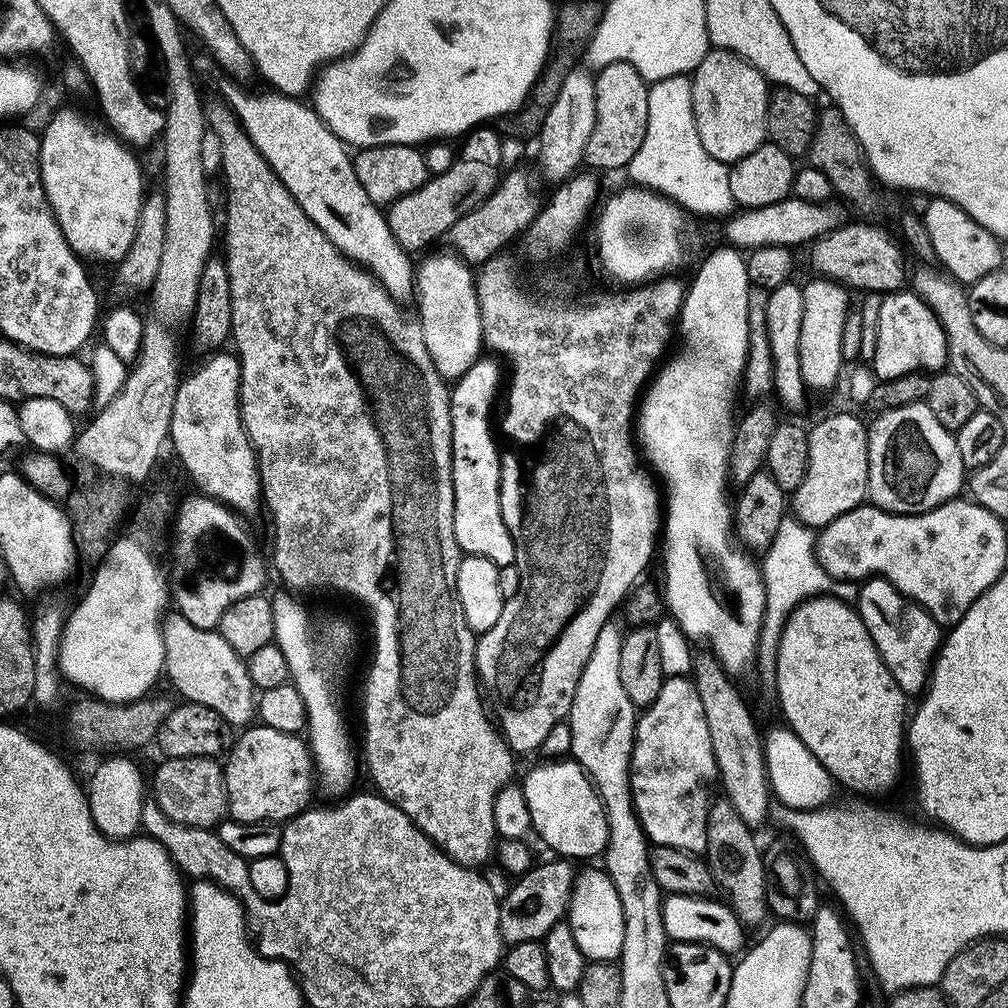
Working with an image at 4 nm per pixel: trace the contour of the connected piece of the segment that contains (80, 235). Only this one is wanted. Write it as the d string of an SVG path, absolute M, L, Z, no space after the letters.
M72 108L58 109L40 136L40 177L48 205L73 252L93 256L96 260L118 262L126 250L130 250L130 242L134 242L134 226L138 226L140 203L145 198L146 187L140 164L136 161L137 153L119 136L101 128Z

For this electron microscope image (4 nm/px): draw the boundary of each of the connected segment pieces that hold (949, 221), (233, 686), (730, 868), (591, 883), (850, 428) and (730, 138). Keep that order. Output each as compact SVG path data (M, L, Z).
M943 198L929 199L928 209L922 213L926 222L926 230L930 230L930 242L934 242L934 254L939 265L953 279L965 286L970 286L978 278L986 278L986 274L997 271L1004 260L1004 252L1000 249L1001 241L990 230L986 230L966 210L962 210L952 200Z
M172 610L161 619L160 632L164 635L164 672L176 687L175 695L189 704L210 706L233 729L251 725L256 696L245 657L236 653L219 630L194 626L194 622L186 622L182 613Z
M713 799L708 806L706 822L706 859L712 869L712 879L721 888L723 899L733 914L745 926L760 924L769 915L766 894L764 854L761 845L756 845L757 833L738 816L738 810L728 799Z
M603 867L588 868L585 872L577 871L566 922L570 930L574 930L574 940L589 961L615 961L619 957L624 933L622 898L618 898L618 890L614 890L614 882Z
M840 412L838 414L832 414L820 421L814 428L811 427L808 435L809 440L809 466L805 478L800 483L795 491L793 491L792 498L794 498L794 510L795 517L803 521L808 527L818 530L830 522L837 520L844 513L848 513L850 510L861 506L861 504L867 499L868 484L869 484L869 446L868 446L868 431L865 421L861 421L858 417L848 413Z
M712 48L691 73L690 79L698 135L708 154L731 166L765 143L770 85L748 60L722 48Z

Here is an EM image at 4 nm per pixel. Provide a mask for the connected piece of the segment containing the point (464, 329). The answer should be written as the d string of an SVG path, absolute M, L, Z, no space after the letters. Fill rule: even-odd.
M448 250L426 257L414 270L413 297L422 342L429 351L430 360L446 382L458 380L479 359L483 349L481 314L471 267Z

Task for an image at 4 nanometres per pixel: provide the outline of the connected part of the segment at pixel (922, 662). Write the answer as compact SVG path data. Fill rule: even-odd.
M883 578L865 579L859 585L854 604L886 670L894 674L894 682L898 682L906 694L923 693L942 643L941 625L925 608L921 608L915 600L909 600Z

